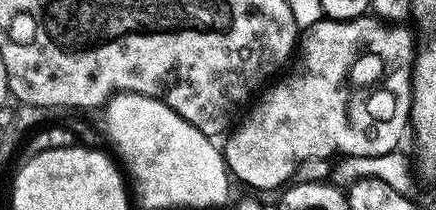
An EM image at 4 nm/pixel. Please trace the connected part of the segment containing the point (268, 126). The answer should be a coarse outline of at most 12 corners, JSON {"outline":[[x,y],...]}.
{"outline":[[320,17],[222,143],[258,191],[410,127],[414,39]]}

